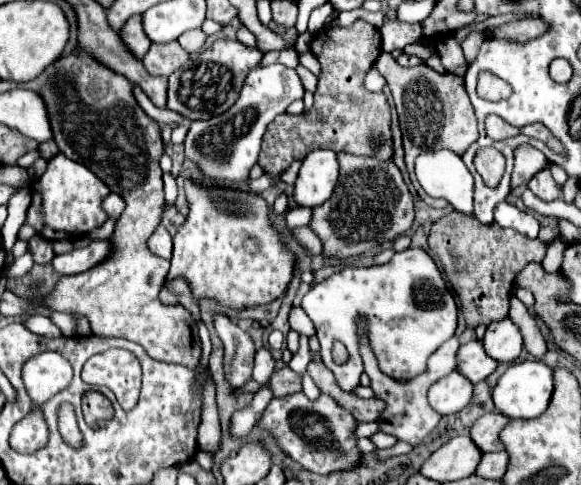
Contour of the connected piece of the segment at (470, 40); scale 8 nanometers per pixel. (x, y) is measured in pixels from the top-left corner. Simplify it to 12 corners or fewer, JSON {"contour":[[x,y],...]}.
{"contour":[[473,33],[461,43],[467,63],[473,63],[485,33]]}

